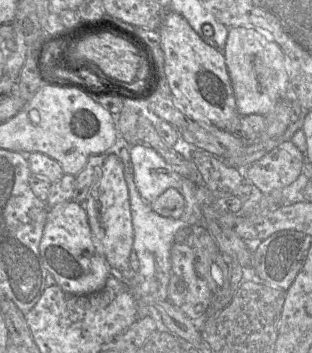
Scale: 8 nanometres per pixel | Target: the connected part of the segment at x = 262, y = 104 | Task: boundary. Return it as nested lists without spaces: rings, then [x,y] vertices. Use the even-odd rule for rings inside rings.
[[[243,26],[229,28],[223,56],[240,116],[265,116],[290,94],[283,53],[275,42],[268,40],[258,30]]]

